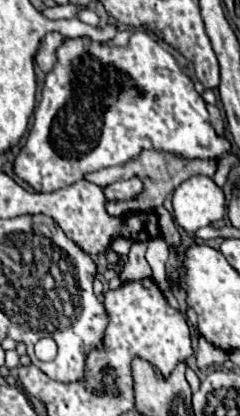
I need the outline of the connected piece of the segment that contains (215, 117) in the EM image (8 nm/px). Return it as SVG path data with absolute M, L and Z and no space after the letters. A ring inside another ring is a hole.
M207 104L207 111L210 115L210 123L213 126L213 129L219 133L219 135L224 134L224 120L221 116L221 113L216 105Z

